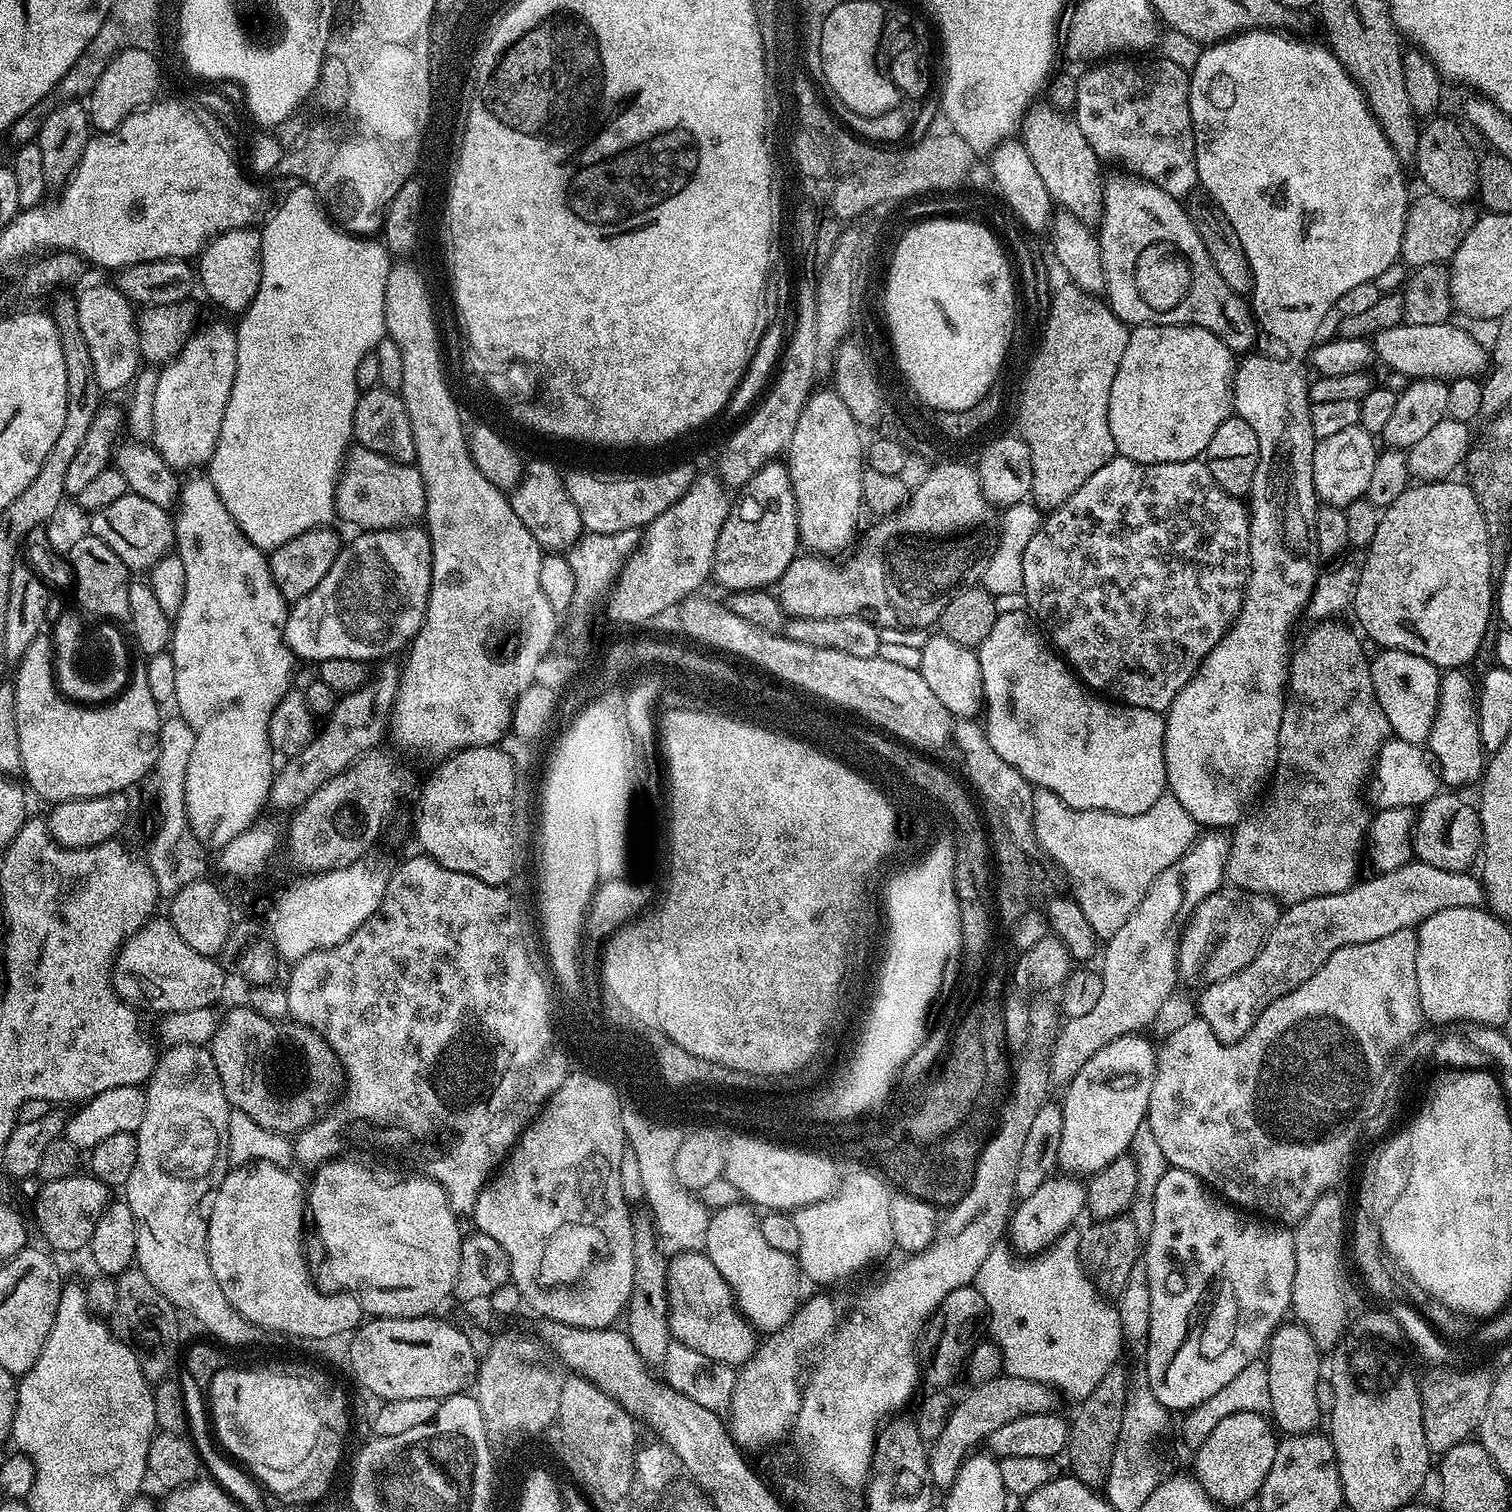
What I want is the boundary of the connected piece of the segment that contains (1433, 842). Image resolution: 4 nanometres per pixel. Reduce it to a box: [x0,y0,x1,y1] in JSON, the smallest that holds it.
[1412,790,1484,872]

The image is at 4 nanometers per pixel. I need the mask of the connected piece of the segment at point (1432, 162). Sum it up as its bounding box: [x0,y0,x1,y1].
[1414,118,1478,202]

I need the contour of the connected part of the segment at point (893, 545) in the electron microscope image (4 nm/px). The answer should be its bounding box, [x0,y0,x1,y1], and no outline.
[774,462,998,629]

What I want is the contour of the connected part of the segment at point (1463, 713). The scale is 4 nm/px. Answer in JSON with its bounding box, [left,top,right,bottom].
[1426,670,1486,788]

